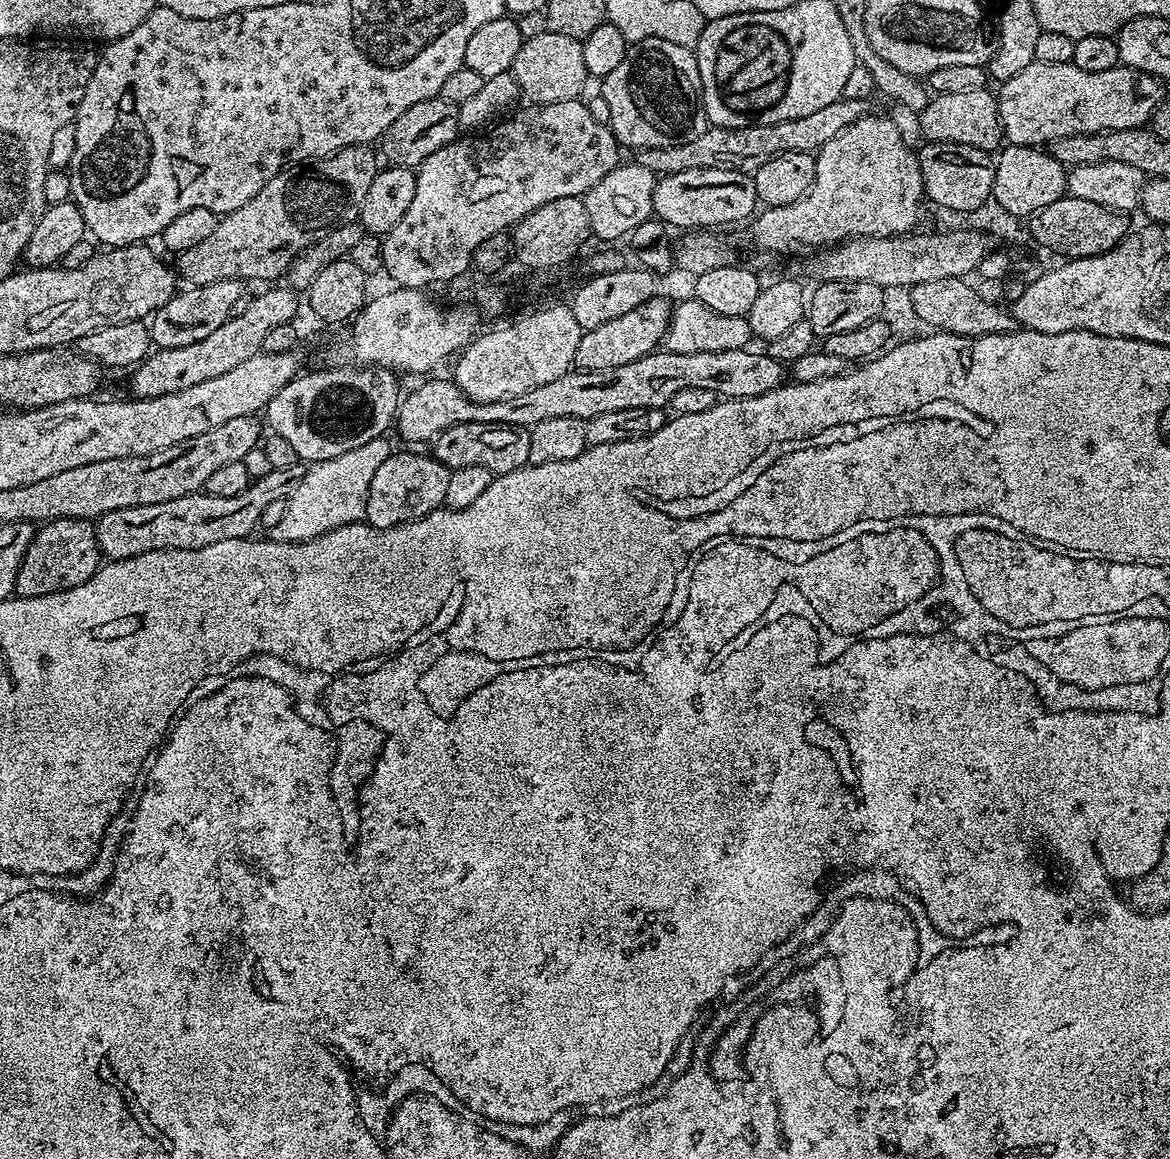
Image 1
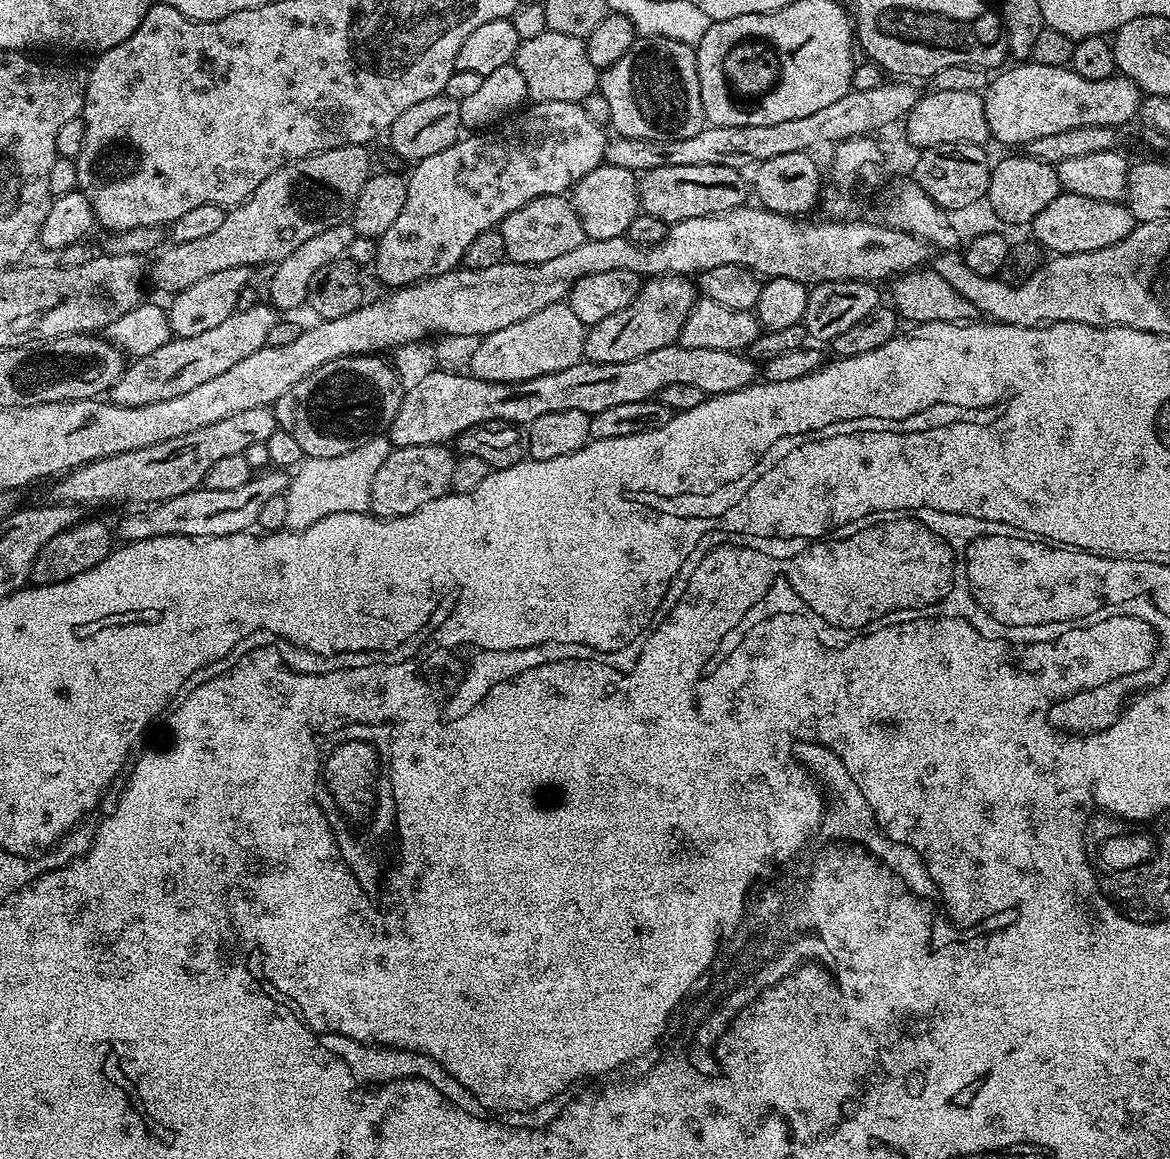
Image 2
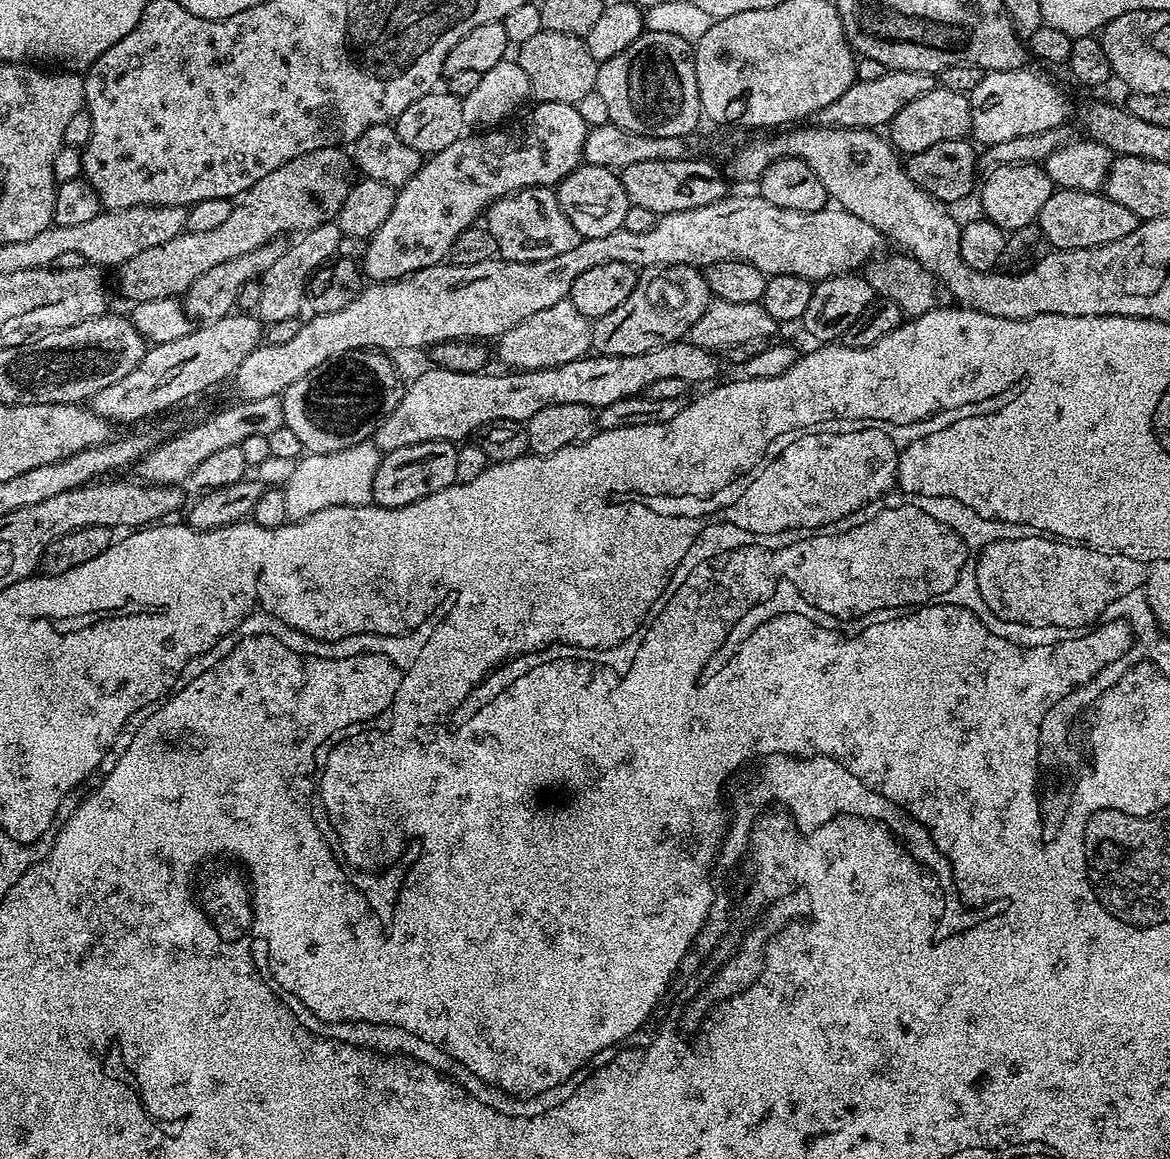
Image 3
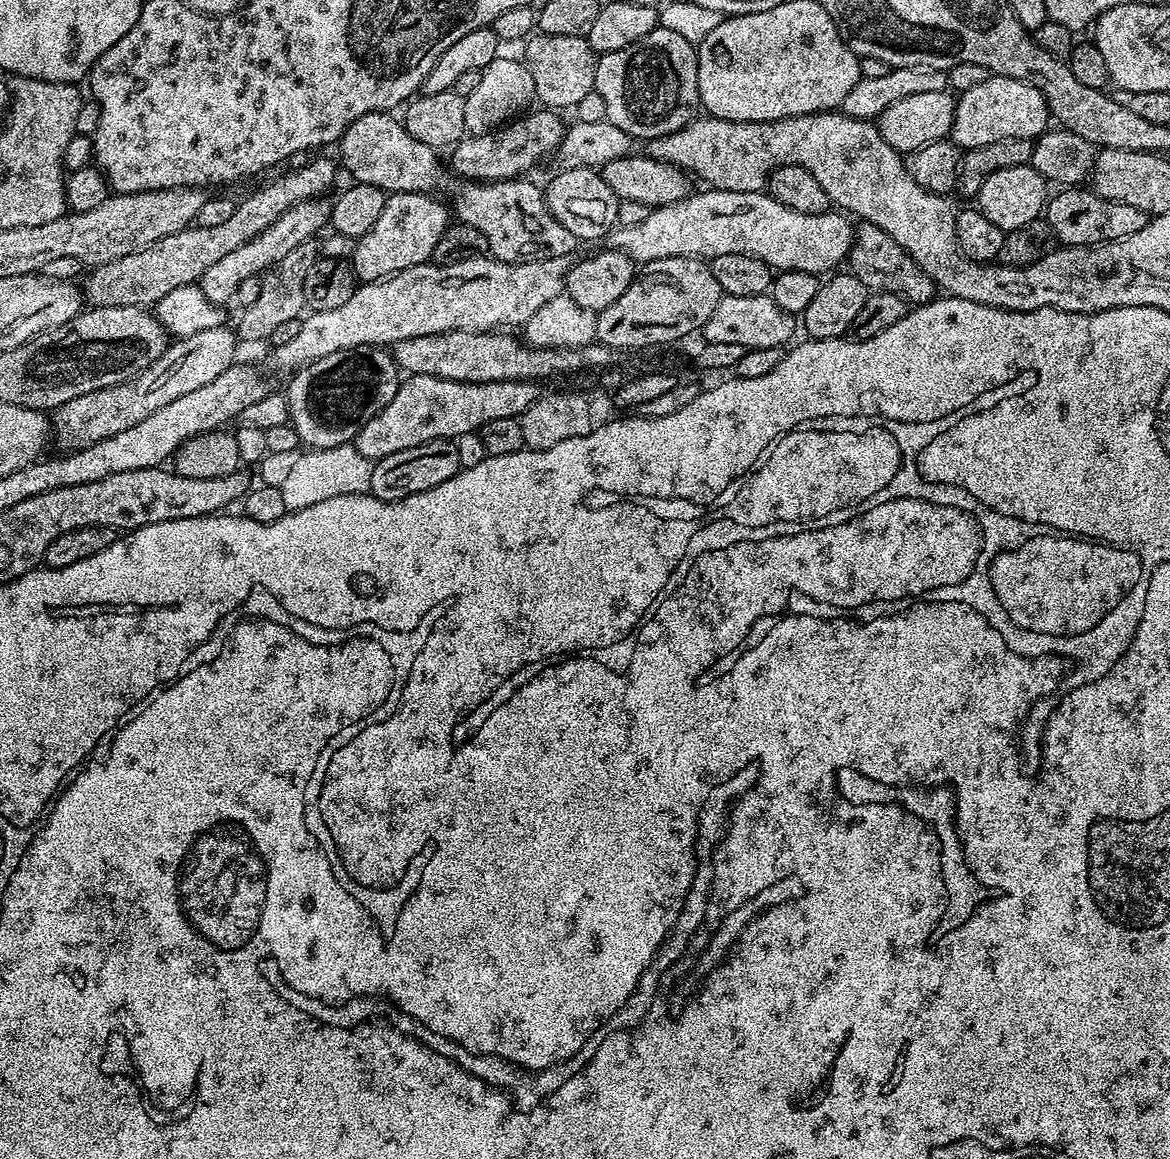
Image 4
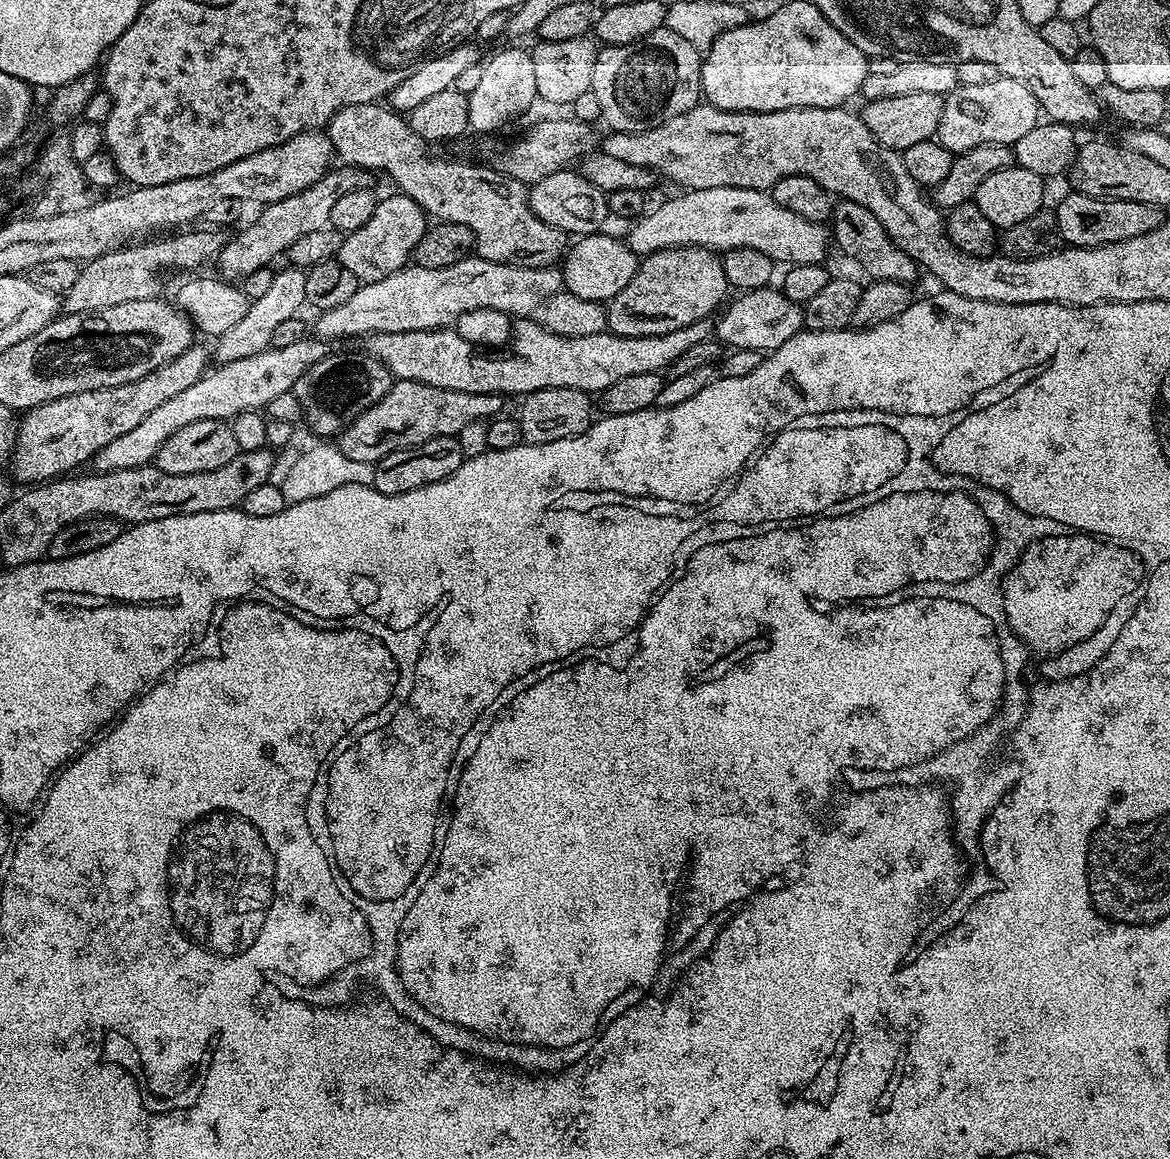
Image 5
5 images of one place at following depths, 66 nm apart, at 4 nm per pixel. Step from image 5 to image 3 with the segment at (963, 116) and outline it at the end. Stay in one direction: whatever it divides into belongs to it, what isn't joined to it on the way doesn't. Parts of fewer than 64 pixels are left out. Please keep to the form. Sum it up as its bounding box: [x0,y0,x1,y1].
[968,67,1065,145]

